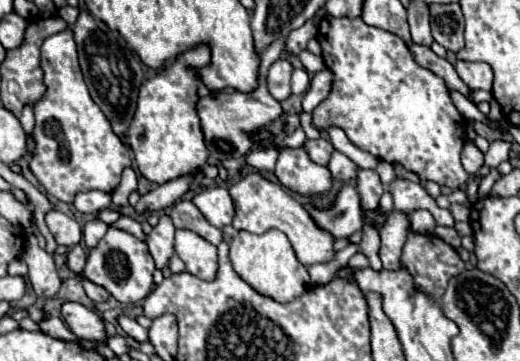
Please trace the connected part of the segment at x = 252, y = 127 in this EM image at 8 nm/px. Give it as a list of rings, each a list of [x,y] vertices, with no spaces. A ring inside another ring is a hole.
[[[284,38],[270,44],[260,54],[260,66],[258,66],[258,86],[252,92],[234,92],[234,94],[214,94],[200,98],[198,102],[198,116],[202,122],[202,132],[206,138],[208,152],[212,158],[224,162],[228,158],[242,158],[246,156],[254,146],[254,136],[260,130],[266,130],[272,122],[276,122],[284,112],[278,100],[274,100],[267,90],[267,74],[270,64],[276,62],[282,54]]]

